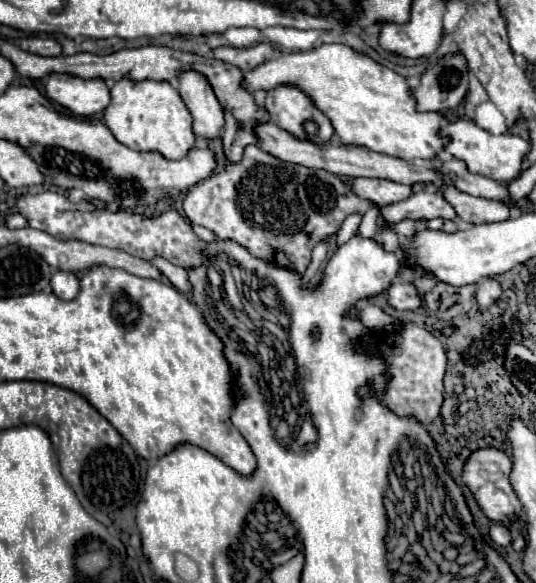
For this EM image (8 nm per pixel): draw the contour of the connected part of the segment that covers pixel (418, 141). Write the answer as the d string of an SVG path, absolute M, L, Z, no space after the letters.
M322 44L308 52L276 54L244 76L244 88L250 92L272 90L280 84L302 88L330 118L344 144L366 146L402 160L432 160L448 144L448 138L440 136L440 122L446 118L442 112L418 112L404 76L346 44Z

